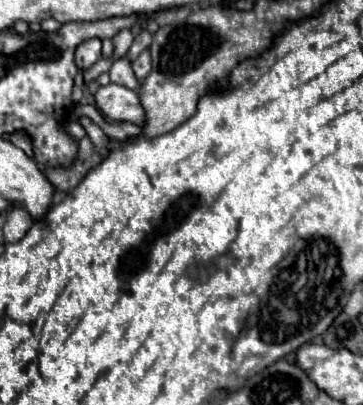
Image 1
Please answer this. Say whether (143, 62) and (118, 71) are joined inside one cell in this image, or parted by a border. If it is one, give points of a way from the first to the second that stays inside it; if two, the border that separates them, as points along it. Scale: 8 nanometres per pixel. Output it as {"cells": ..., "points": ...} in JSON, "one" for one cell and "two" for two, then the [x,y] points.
{"cells":"two","points":[[131,62],[133,71],[135,72],[135,77],[137,78],[138,84],[140,86]]}

